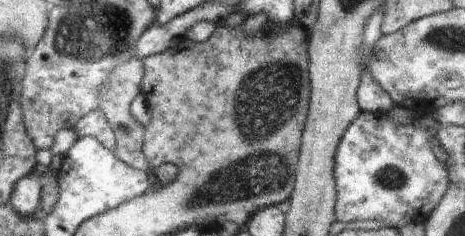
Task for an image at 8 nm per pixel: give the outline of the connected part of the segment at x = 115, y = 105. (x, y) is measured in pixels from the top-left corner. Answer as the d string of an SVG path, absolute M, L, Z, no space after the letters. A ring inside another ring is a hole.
M137 59L137 63L133 60L114 68L110 81L105 83L104 91L100 93L98 107L105 114L109 127L111 127L111 131L114 133L116 139L116 146L114 147L115 157L132 168L147 172L147 167L150 167L150 165L142 152L144 131L130 113L131 102L139 95L139 83L141 83L143 76L144 67L139 59Z

